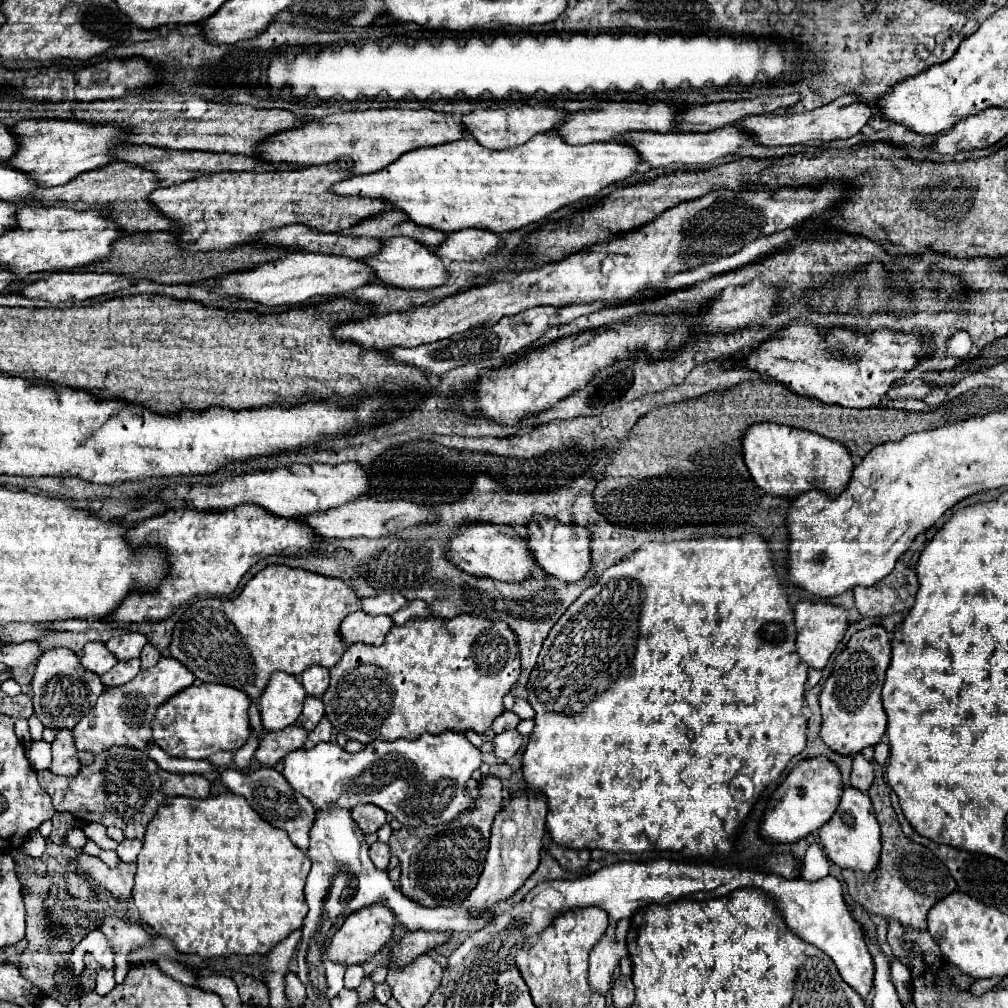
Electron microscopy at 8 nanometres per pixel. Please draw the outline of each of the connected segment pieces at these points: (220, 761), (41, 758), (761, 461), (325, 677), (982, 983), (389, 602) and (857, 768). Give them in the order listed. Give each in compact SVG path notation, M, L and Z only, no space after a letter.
M217 752L209 758L209 762L217 768L231 768L233 766L233 752Z
M43 740L39 742L31 742L31 748L27 750L27 756L29 756L29 762L35 770L45 770L49 768L49 760L51 760L51 746Z
M761 422L751 424L751 428L747 428L741 436L745 466L755 484L771 496L797 498L801 492L809 492L811 488L819 488L835 496L847 486L853 472L853 462L841 442L823 438L809 430Z
M323 666L307 668L301 674L301 684L309 696L323 696L323 692L329 686L329 670Z
M1001 976L1001 978L989 978L989 980L977 980L977 982L971 986L971 990L969 990L969 992L971 992L971 994L975 994L975 996L977 996L977 994L981 996L983 992L987 992L987 990L991 990L993 986L1001 984L1001 982L1003 982L1003 978L1005 978L1005 976Z
M379 594L379 596L371 596L371 598L363 598L361 610L369 612L371 616L377 616L377 614L391 616L405 604L407 604L407 600L401 594Z
M857 754L853 758L853 772L851 772L851 786L867 792L869 786L873 784L873 764L869 760L865 760L861 754Z

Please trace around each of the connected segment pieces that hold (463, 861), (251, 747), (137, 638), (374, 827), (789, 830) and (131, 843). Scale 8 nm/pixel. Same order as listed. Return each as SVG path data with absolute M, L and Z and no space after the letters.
M487 776L481 784L481 794L473 802L469 812L461 812L457 820L441 824L437 828L421 824L421 828L399 828L391 834L389 846L391 854L399 858L401 866L401 892L415 900L421 906L457 906L467 900L469 892L477 886L477 880L483 872L487 848L489 848L489 830L493 818L501 810L501 780Z
M251 732L247 744L235 752L235 764L237 764L237 768L247 768L247 766L251 764L257 746L259 746L259 740L257 740L257 736Z
M125 632L119 638L111 638L105 646L109 648L109 652L113 652L117 660L131 660L131 658L139 658L145 644L147 644L147 638L143 634Z
M361 804L361 806L353 808L351 812L353 812L353 820L359 824L359 828L365 834L377 832L387 822L387 814L373 804Z
M819 756L819 758L799 762L769 799L759 826L761 838L777 844L799 842L807 834L821 828L821 824L825 824L833 816L841 792L843 792L841 772L831 760Z
M125 838L125 840L117 846L117 856L121 858L121 862L131 864L131 862L137 860L137 854L139 854L141 846L143 846L141 840L129 840L129 838Z

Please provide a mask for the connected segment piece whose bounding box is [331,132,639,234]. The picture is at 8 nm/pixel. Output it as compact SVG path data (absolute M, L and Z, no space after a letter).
M555 132L537 134L529 142L509 148L509 150L487 150L477 144L473 138L461 138L457 142L449 142L433 148L417 148L407 152L397 162L387 168L365 174L351 176L331 186L333 194L339 196L365 196L387 202L391 208L407 214L411 222L417 226L427 226L441 232L457 232L463 228L479 228L495 234L519 230L531 222L545 220L551 212L561 206L573 204L583 196L595 196L599 190L615 184L623 178L629 178L637 172L639 158L635 156L629 144L619 142L591 142L583 146L571 146Z

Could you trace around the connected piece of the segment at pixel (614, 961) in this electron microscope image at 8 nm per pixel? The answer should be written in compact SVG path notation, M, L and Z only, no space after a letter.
M603 936L601 940L597 940L589 956L589 984L593 986L593 990L601 994L609 992L613 972L621 962L621 956L627 956L627 954L629 952L625 942L619 942L609 936Z

